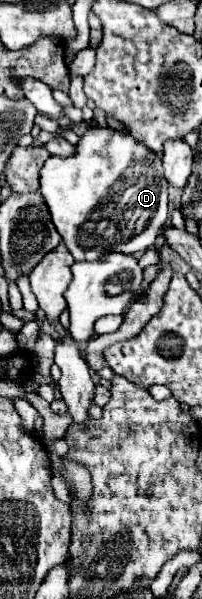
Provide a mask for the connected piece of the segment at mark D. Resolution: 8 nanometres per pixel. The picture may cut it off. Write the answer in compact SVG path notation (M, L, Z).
M112 128L86 130L76 148L78 152L70 158L50 156L40 172L40 194L70 254L76 260L98 260L110 250L134 254L152 248L168 220L168 184L162 176L158 154L142 148L130 134L120 134Z

